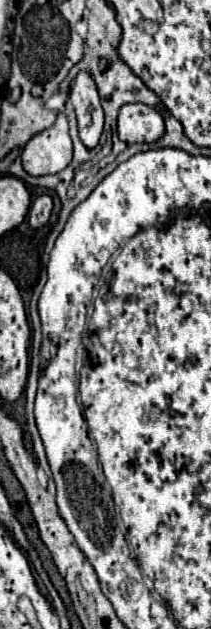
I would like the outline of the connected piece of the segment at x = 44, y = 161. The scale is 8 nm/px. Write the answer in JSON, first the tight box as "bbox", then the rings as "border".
{"bbox":[21,113,73,175],"border":[[[59,113],[55,125],[33,135],[23,147],[21,161],[29,175],[51,175],[63,171],[71,163],[73,147],[67,119]]]}

